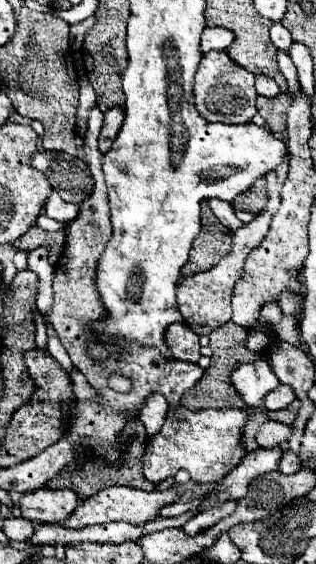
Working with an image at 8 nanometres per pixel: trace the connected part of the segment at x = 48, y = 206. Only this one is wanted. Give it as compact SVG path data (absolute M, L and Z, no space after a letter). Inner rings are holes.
M53 191L51 197L45 203L45 215L51 217L51 219L55 219L55 221L71 221L71 219L77 217L77 213L79 213L79 205L63 201L57 195L57 191Z

